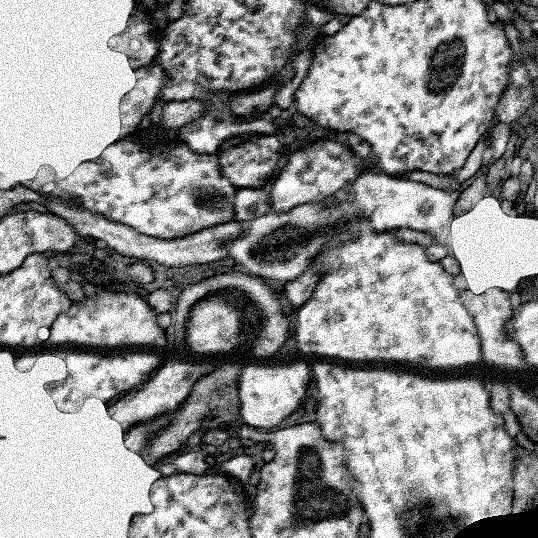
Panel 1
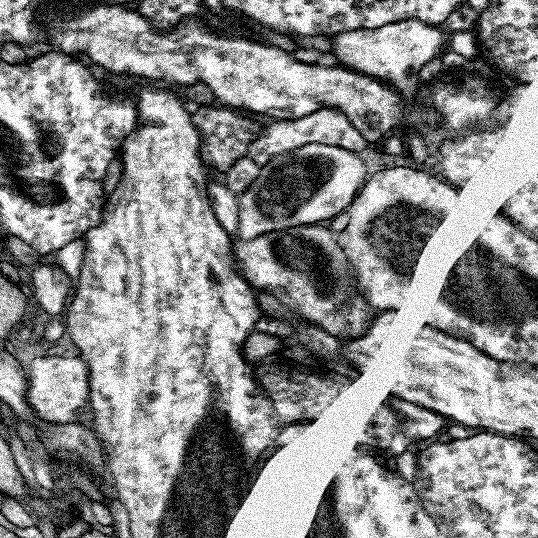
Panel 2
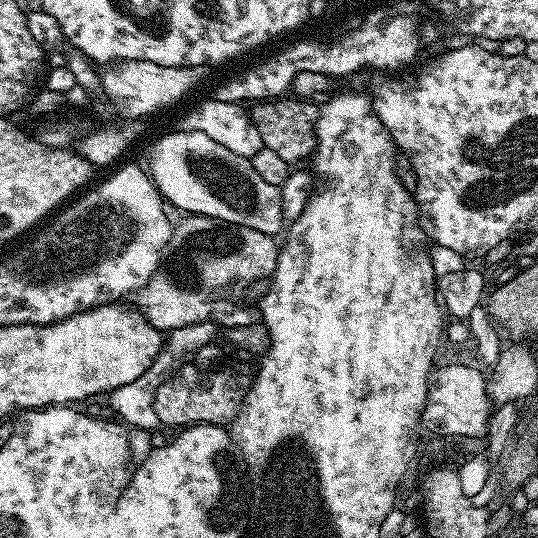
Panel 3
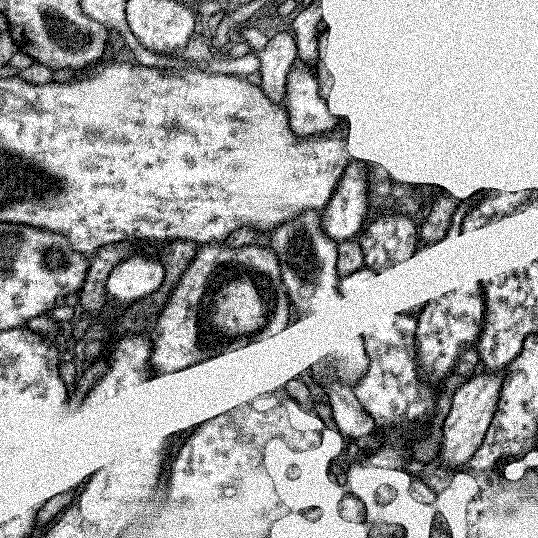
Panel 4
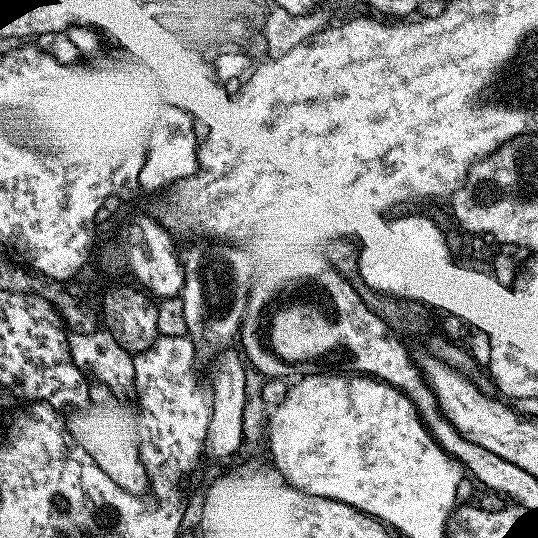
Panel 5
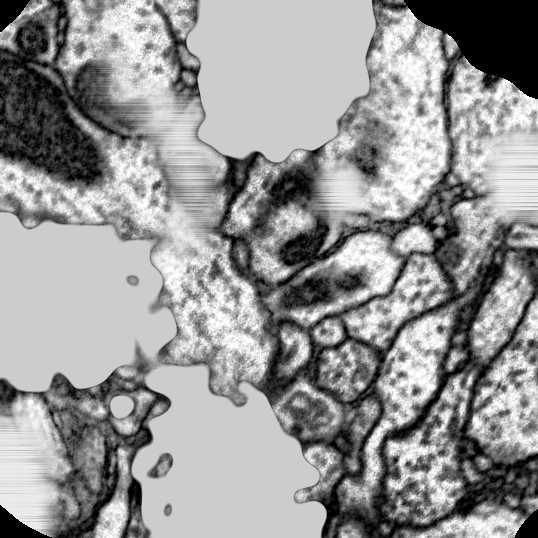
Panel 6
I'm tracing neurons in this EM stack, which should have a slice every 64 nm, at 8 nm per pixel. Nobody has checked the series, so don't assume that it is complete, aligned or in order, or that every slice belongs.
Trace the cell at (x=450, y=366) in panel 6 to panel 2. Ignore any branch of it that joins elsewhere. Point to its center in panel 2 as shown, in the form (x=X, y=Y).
(x=309, y=55)

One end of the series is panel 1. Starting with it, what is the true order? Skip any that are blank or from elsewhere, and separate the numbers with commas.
1, 5, 4, 6, 3, 2

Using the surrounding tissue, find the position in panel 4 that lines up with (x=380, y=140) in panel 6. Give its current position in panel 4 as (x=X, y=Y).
(x=254, y=459)

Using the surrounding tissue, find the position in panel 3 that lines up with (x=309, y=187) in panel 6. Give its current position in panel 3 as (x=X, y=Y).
(x=167, y=268)

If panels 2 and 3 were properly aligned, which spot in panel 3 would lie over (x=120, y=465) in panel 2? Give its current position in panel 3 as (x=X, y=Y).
(x=389, y=476)

